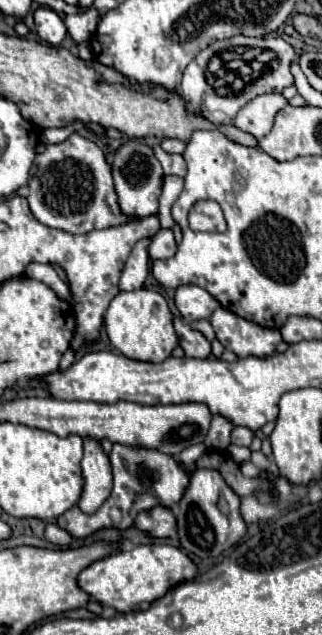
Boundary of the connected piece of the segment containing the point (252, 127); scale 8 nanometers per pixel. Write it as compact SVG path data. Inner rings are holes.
M265 94L265 96L257 96L255 100L251 100L233 120L233 124L243 130L249 132L251 136L255 136L257 140L261 140L265 134L269 134L271 126L273 126L273 118L275 114L287 104L287 100L281 94Z

